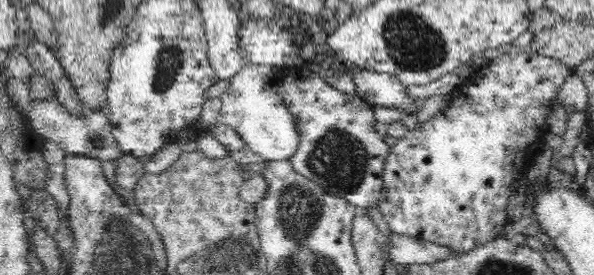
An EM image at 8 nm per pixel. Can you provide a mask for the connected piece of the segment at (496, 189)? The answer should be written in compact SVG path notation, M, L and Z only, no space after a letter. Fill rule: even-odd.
M507 48L509 53L489 61L487 65L483 65L479 71L472 69L471 75L463 82L457 85L449 94L449 105L445 109L440 110L436 115L426 121L421 127L409 131L405 137L397 140L397 144L391 147L391 152L387 156L383 174L383 189L378 199L379 211L382 213L384 221L387 222L392 233L409 236L412 238L421 238L439 245L445 245L457 252L470 252L477 249L490 241L493 241L501 233L501 229L507 223L507 206L509 205L509 196L511 195L511 184L514 181L514 175L517 172L513 163L517 154L533 143L537 143L541 139L541 133L550 131L548 116L553 114L554 101L558 97L558 91L565 79L573 73L573 69L562 65L549 56L530 54L529 52L520 51L518 49Z

